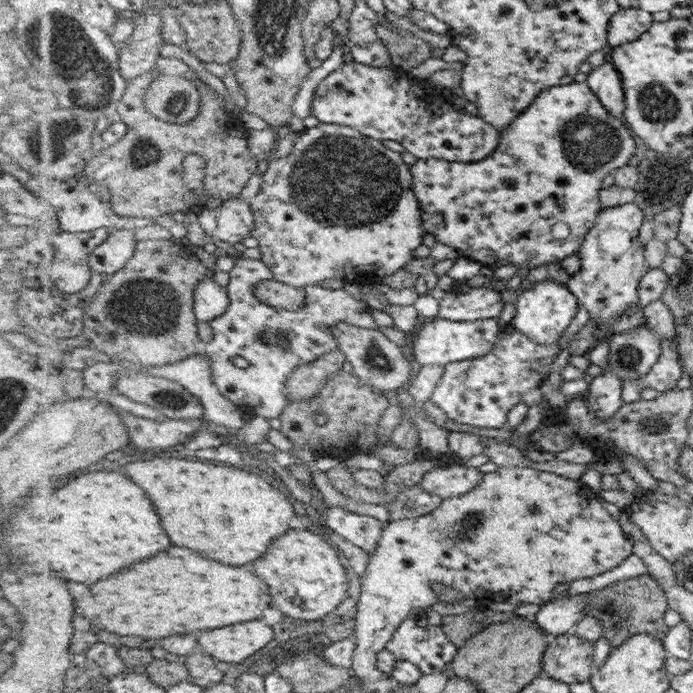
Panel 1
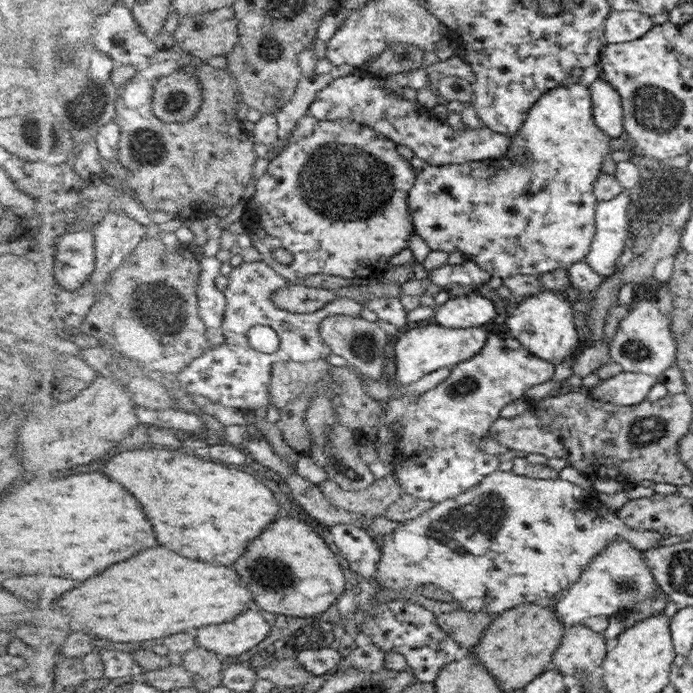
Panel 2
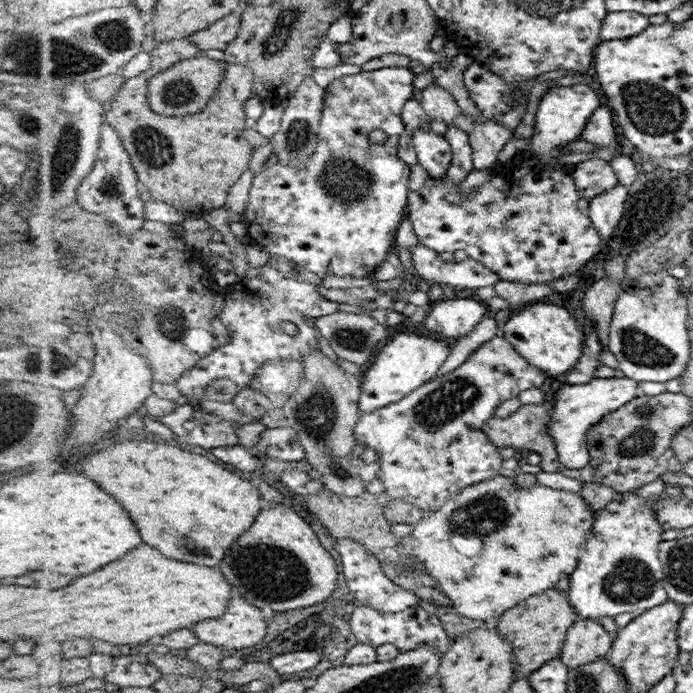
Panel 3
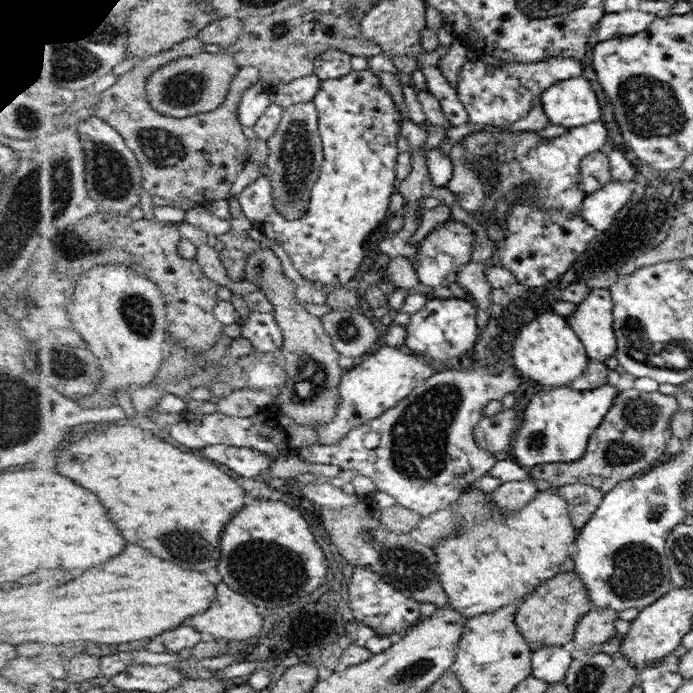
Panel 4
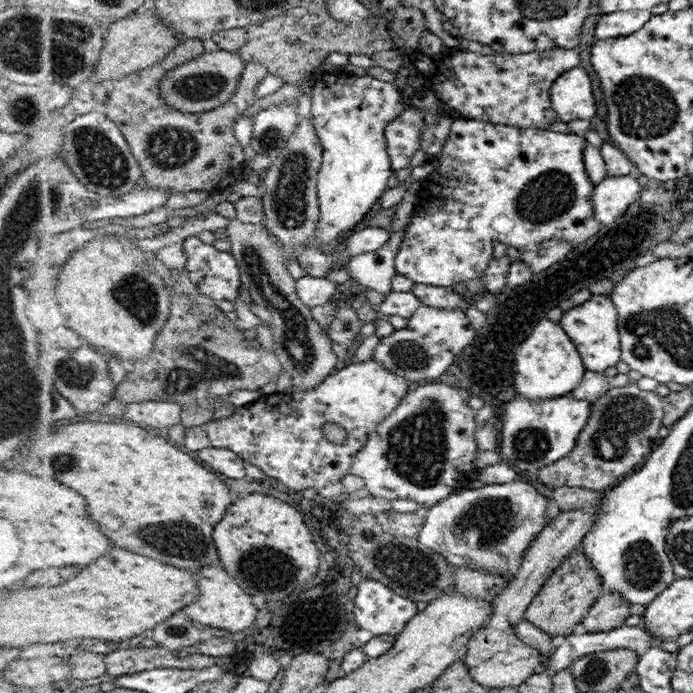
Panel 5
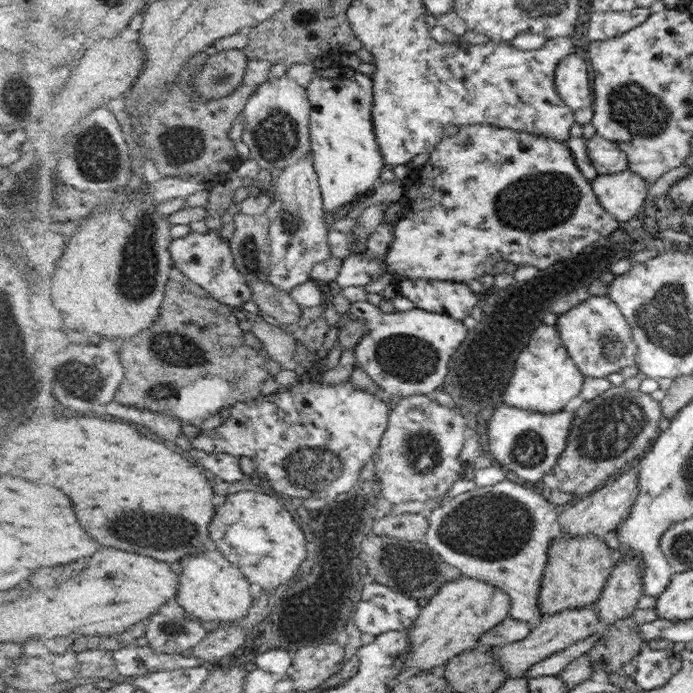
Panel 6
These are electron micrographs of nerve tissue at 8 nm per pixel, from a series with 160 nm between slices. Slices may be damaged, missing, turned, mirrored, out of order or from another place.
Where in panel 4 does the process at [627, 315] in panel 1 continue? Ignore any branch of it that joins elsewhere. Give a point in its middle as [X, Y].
[600, 210]

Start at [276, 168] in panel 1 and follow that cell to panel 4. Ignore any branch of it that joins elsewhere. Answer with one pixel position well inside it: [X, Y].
[357, 120]

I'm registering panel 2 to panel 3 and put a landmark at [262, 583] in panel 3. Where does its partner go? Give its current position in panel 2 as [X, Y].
[262, 583]

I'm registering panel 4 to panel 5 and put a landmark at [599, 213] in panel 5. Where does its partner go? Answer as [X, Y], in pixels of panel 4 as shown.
[599, 213]

